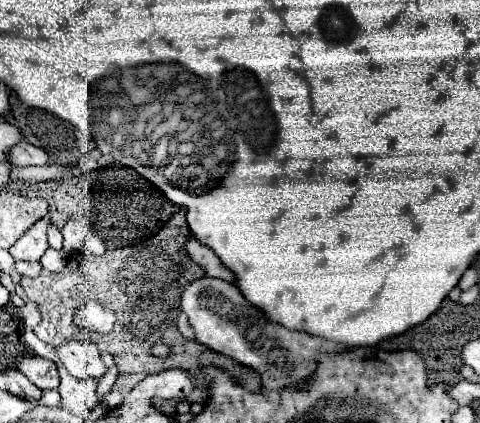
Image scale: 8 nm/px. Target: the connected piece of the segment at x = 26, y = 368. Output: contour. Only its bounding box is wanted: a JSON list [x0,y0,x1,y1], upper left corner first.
[16,357,60,389]

